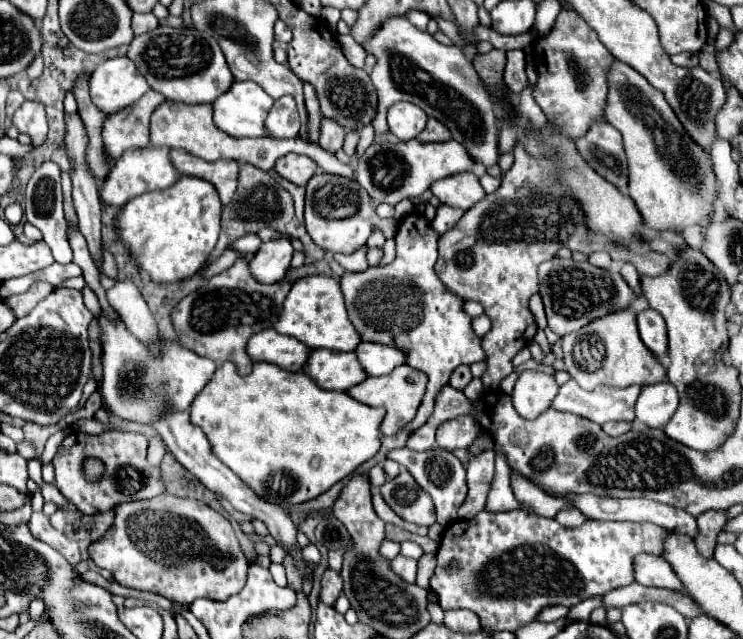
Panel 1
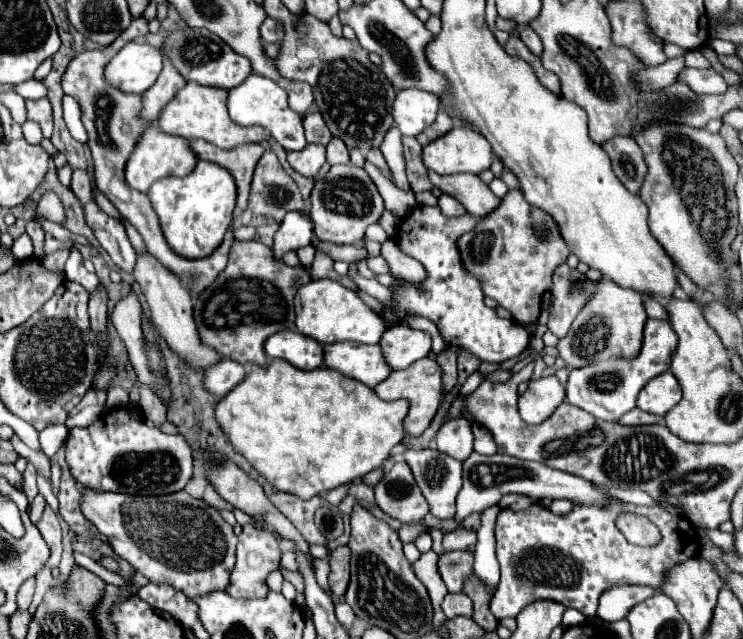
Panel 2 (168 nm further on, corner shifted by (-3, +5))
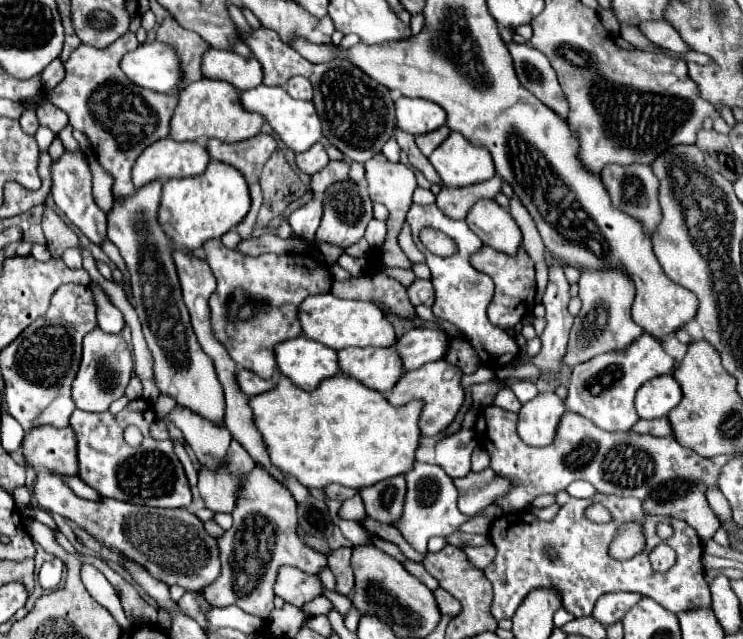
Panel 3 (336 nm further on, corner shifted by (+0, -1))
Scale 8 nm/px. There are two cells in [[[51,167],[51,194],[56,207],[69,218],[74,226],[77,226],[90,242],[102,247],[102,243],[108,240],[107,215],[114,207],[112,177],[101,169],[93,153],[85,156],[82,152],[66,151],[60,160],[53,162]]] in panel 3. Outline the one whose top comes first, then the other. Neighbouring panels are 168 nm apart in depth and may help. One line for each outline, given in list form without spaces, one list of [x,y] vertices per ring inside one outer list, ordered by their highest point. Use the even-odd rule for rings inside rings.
[[[66,151],[60,160],[53,162],[51,167],[51,194],[56,207],[69,218],[74,226],[77,226],[90,242],[102,247],[102,243],[108,240],[108,219],[107,214],[104,214],[100,207],[96,205],[93,195],[93,176],[85,154]]]
[[[93,153],[87,155],[86,159],[89,161],[89,168],[91,168],[93,176],[93,195],[96,205],[100,207],[104,214],[108,215],[112,211],[112,207],[114,207],[112,195],[113,179],[105,173],[105,170],[101,169]]]

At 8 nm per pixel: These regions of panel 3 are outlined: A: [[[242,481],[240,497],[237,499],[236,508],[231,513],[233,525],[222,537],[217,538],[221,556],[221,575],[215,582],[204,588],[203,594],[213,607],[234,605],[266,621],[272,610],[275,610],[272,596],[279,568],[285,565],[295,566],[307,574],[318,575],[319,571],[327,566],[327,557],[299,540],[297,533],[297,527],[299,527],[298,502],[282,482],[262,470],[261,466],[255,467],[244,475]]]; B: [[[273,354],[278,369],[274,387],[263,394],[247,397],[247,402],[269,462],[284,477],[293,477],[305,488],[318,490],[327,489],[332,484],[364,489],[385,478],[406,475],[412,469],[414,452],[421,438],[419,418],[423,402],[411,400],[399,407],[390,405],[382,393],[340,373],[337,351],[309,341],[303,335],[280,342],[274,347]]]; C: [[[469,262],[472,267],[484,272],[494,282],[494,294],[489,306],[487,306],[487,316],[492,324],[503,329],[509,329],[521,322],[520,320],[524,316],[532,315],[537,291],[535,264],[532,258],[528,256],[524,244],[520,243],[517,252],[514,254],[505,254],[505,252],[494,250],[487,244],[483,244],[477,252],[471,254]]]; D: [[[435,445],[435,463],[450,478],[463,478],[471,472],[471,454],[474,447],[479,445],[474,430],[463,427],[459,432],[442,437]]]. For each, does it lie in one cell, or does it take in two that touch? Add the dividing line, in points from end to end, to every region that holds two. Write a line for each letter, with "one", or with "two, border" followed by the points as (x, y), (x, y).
A: one
B: two, border (278, 373), (283, 373), (298, 387), (306, 390), (313, 389), (326, 377), (339, 373)
C: one
D: one

